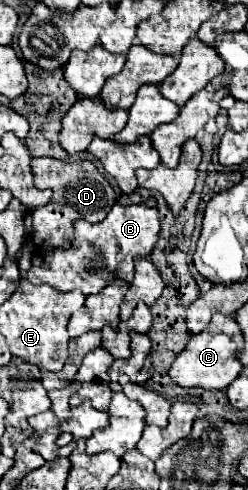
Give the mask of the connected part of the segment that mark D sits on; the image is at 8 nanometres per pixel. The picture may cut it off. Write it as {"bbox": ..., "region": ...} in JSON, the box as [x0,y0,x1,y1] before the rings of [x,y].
{"bbox":[31,158,117,248],"region":[[[33,158],[31,160],[33,180],[37,188],[51,188],[53,198],[47,206],[33,210],[33,228],[31,242],[43,248],[69,248],[73,238],[73,222],[87,220],[99,222],[103,220],[111,206],[117,202],[117,196],[105,176],[95,168],[89,160],[55,160],[55,158]]]}

